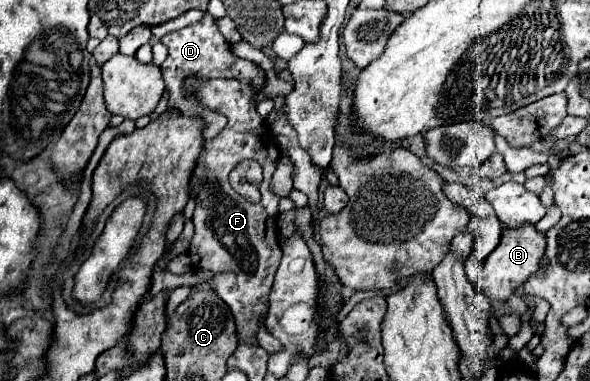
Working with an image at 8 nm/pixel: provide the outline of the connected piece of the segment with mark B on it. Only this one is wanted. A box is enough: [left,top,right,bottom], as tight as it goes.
[477,225,545,301]

